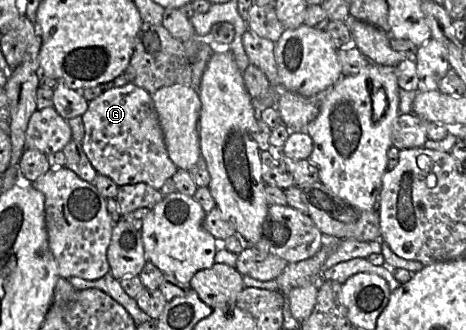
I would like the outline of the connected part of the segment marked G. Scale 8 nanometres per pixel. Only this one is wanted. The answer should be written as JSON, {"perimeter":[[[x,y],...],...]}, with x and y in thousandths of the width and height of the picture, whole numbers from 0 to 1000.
{"perimeter":[[[283,252],[227,273],[189,312],[176,361],[182,388],[182,412],[174,430],[180,464],[210,527],[234,536],[255,567],[311,555],[343,579],[352,552],[382,515],[361,473],[339,348],[324,288],[313,273]]]}

